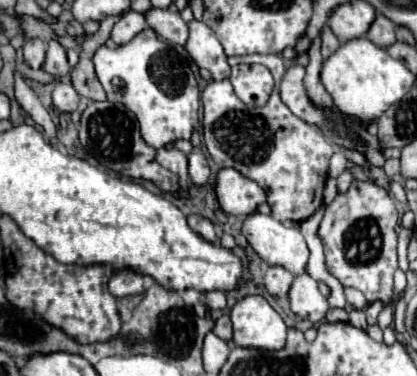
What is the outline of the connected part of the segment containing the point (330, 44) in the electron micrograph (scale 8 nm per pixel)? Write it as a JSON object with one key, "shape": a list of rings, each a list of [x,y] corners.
{"shape":[[[324,26],[324,28],[322,28],[322,56],[324,56],[324,60],[326,60],[338,46],[340,46],[338,38],[332,34],[332,30],[330,30],[328,26]]]}

